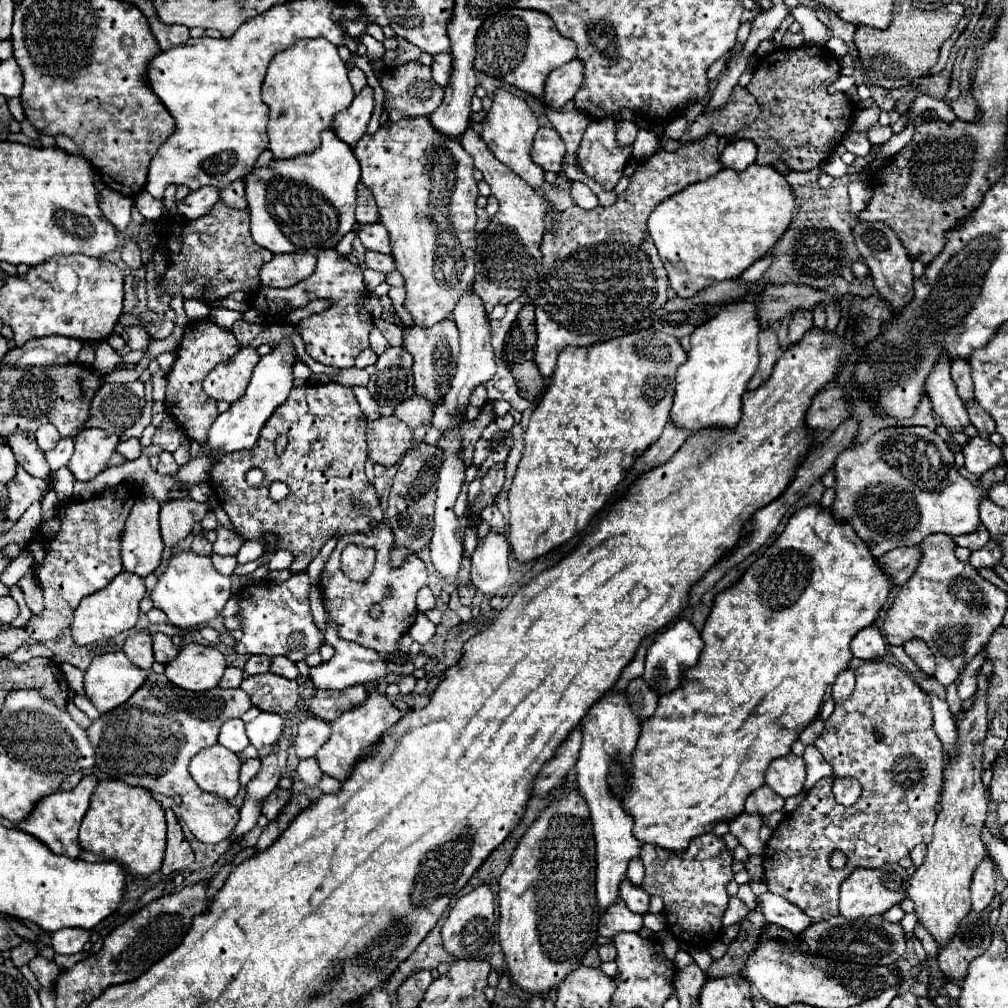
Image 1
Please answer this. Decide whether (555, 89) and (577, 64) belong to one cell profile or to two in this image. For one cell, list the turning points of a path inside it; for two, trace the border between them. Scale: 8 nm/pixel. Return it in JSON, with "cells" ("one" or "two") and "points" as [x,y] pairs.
{"cells":"one","points":[[568,76]]}

